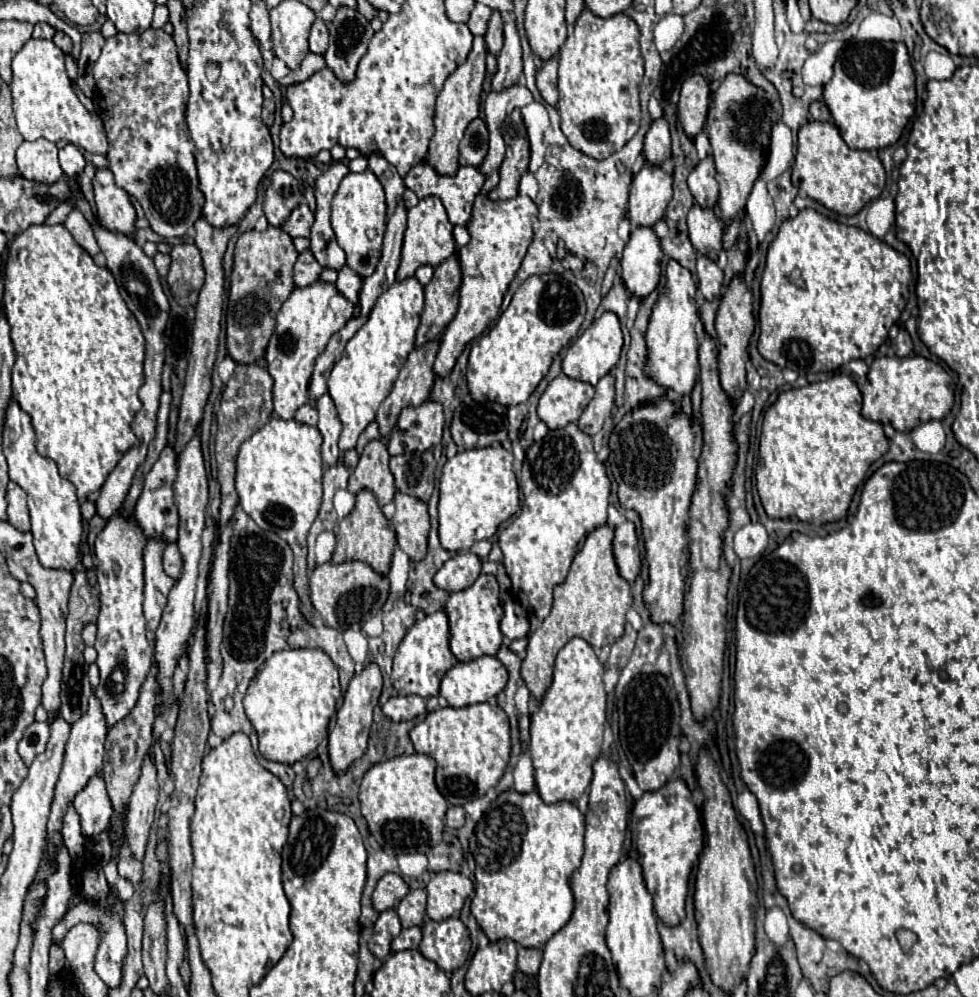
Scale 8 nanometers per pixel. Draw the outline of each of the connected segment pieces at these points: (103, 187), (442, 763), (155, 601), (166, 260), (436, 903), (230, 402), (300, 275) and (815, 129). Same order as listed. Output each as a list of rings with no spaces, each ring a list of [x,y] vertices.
[[[97,170],[93,178],[95,204],[99,210],[99,222],[111,232],[119,232],[135,238],[135,208],[129,202],[129,194],[123,192],[113,180],[111,170]]]
[[[489,702],[473,704],[465,708],[439,708],[435,712],[429,712],[427,718],[417,724],[411,730],[411,742],[419,754],[427,754],[435,758],[437,762],[437,788],[447,798],[449,804],[467,804],[469,800],[481,798],[489,788],[493,788],[499,778],[503,776],[511,752],[511,740],[509,740],[509,720],[507,714],[499,706],[491,706]]]
[[[149,540],[145,550],[143,550],[143,560],[145,560],[145,602],[143,602],[143,610],[145,610],[145,620],[147,620],[149,632],[157,630],[157,626],[161,622],[163,608],[167,604],[167,594],[175,584],[175,580],[169,578],[163,572],[163,566],[161,566],[163,550],[165,550],[165,544],[155,542],[155,540]]]
[[[157,252],[153,260],[155,260],[155,266],[157,266],[159,276],[167,276],[169,266],[171,266],[171,256],[169,256],[169,254],[161,254],[161,252]]]
[[[459,872],[431,874],[427,884],[427,916],[431,920],[445,920],[457,916],[473,892],[473,882]]]
[[[239,364],[235,368],[231,380],[223,388],[221,406],[219,406],[219,412],[217,412],[217,436],[215,436],[217,482],[221,486],[221,508],[219,508],[217,528],[215,528],[217,538],[221,536],[223,528],[227,526],[227,522],[231,520],[231,516],[233,516],[237,504],[239,504],[239,496],[237,496],[237,490],[235,490],[235,456],[237,456],[237,450],[247,438],[253,436],[253,432],[257,432],[261,426],[265,426],[265,422],[273,414],[271,386],[273,386],[273,380],[271,380],[267,370],[259,368],[257,364],[251,364],[251,366]]]
[[[309,250],[301,252],[297,262],[295,262],[295,274],[293,274],[293,280],[295,280],[295,286],[297,288],[305,288],[305,286],[311,286],[319,280],[321,276],[321,266],[319,262],[313,258],[313,254]]]
[[[807,122],[799,128],[791,182],[795,188],[805,190],[809,198],[821,202],[825,208],[843,216],[853,216],[865,204],[879,198],[885,188],[885,170],[881,160],[871,152],[851,150],[843,142],[833,122]]]

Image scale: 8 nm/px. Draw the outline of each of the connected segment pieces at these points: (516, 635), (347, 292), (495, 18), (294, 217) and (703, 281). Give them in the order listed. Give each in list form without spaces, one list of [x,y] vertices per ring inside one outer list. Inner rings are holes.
[[[509,600],[503,604],[505,616],[501,620],[501,632],[505,638],[509,640],[519,640],[525,638],[529,634],[529,620],[527,620],[527,612],[521,604]]]
[[[343,266],[343,268],[339,270],[339,278],[337,278],[335,286],[337,286],[337,290],[339,290],[347,300],[355,302],[355,306],[357,306],[357,296],[359,296],[359,290],[361,290],[361,282],[363,282],[363,280],[361,280],[351,268]]]
[[[497,10],[489,18],[489,30],[485,34],[485,44],[487,44],[487,50],[493,52],[495,56],[503,48],[503,18]]]
[[[301,204],[301,206],[297,206],[297,208],[291,212],[289,220],[283,224],[283,230],[285,230],[291,238],[299,238],[299,236],[309,238],[309,230],[311,230],[313,220],[315,220],[315,216],[313,216],[313,212],[309,210],[309,206],[307,206],[307,204]]]
[[[705,256],[697,258],[697,280],[699,280],[699,292],[705,296],[705,300],[711,302],[721,296],[723,270]]]

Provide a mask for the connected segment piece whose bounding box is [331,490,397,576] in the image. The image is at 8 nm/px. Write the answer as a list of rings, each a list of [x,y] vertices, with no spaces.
[[[363,490],[357,494],[357,504],[355,504],[353,512],[337,524],[337,548],[335,548],[331,562],[343,564],[347,560],[363,560],[375,572],[385,576],[389,572],[395,546],[397,546],[395,530],[389,526],[389,520],[381,514],[381,508],[379,508],[375,496],[367,490]]]

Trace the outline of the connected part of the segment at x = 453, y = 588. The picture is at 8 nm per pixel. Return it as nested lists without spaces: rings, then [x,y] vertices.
[[[459,552],[439,568],[433,582],[437,588],[451,594],[451,592],[461,592],[469,588],[479,574],[481,574],[479,556],[471,552]]]

